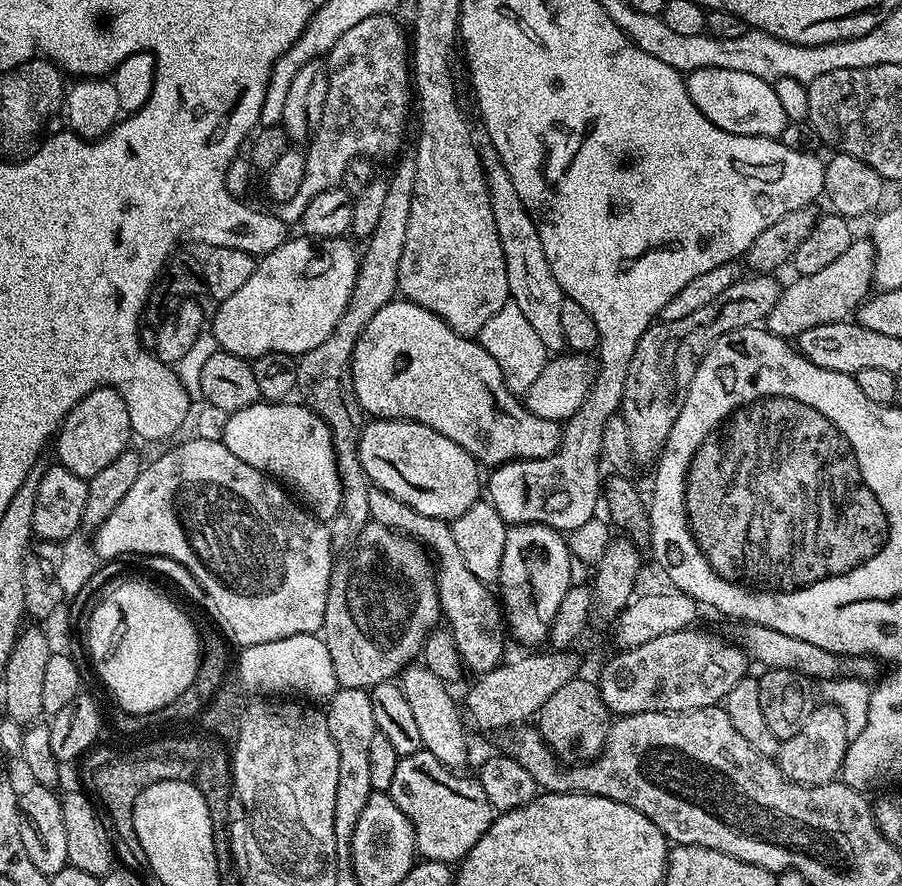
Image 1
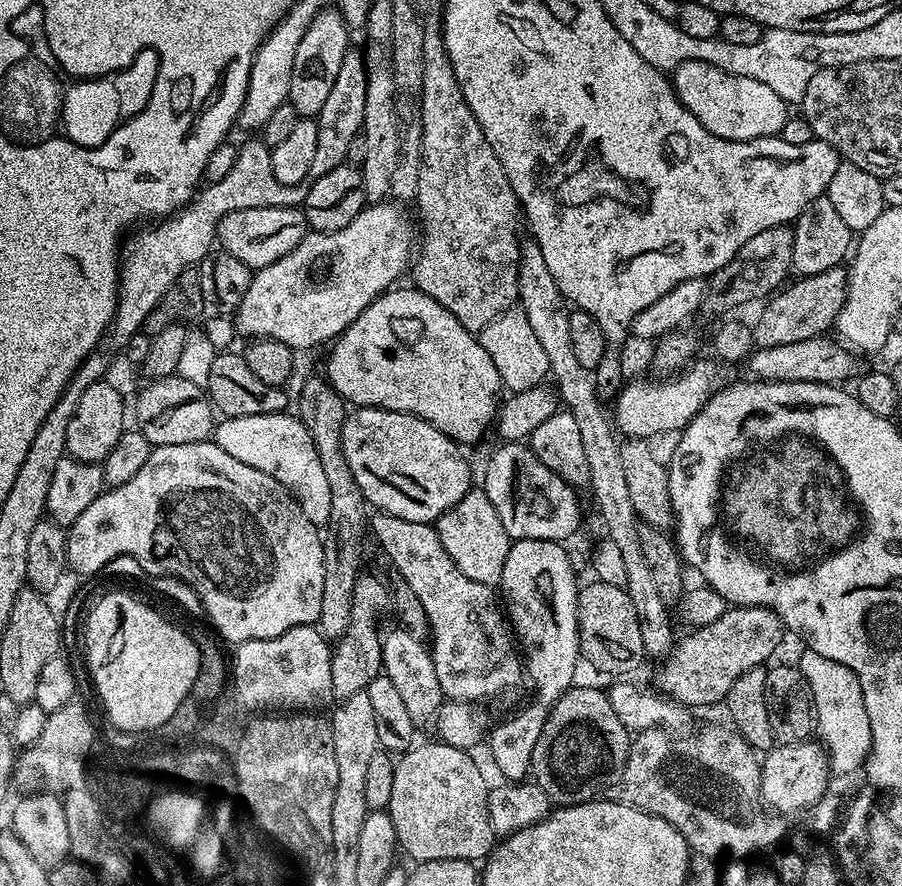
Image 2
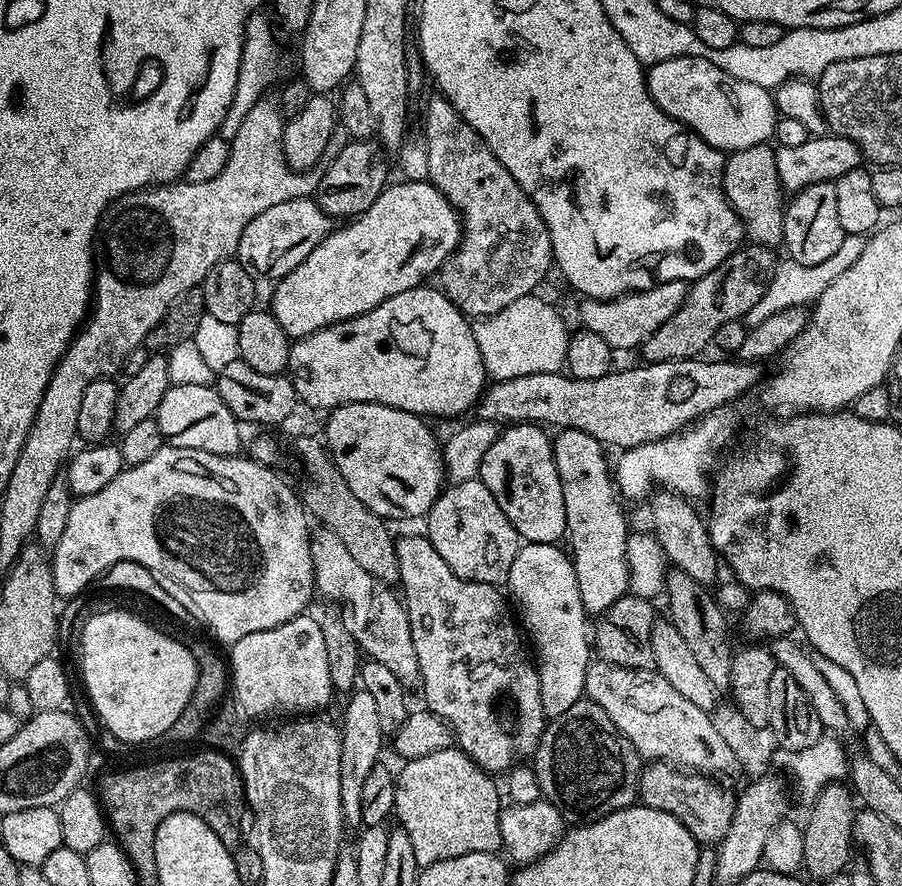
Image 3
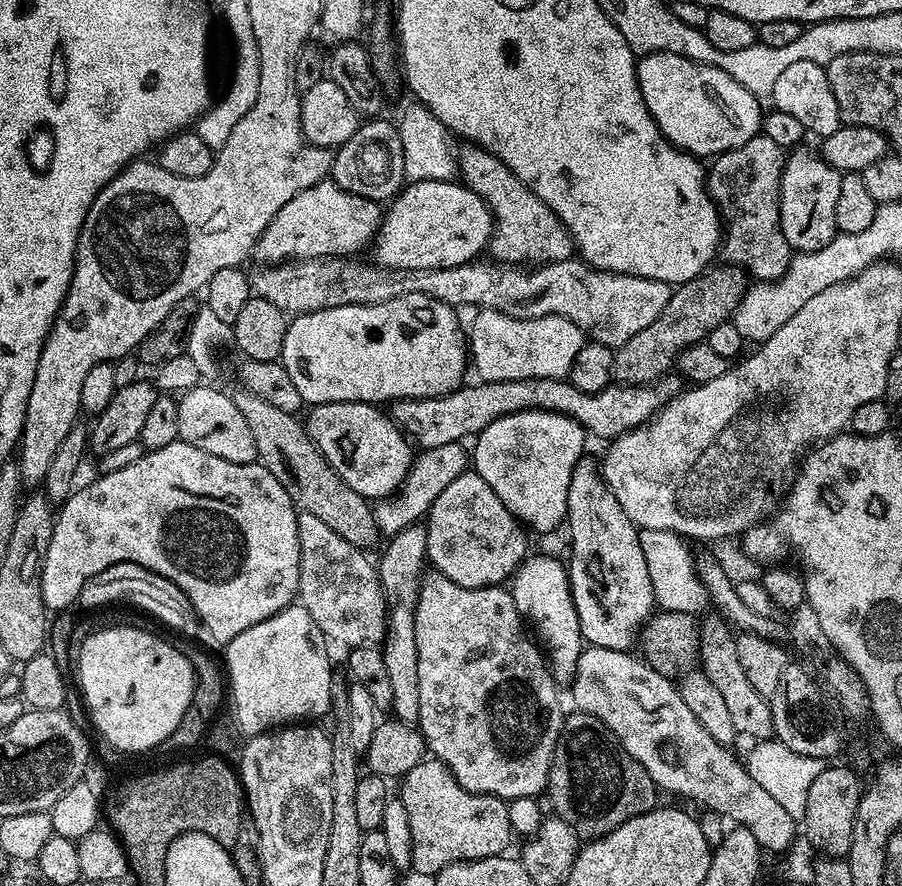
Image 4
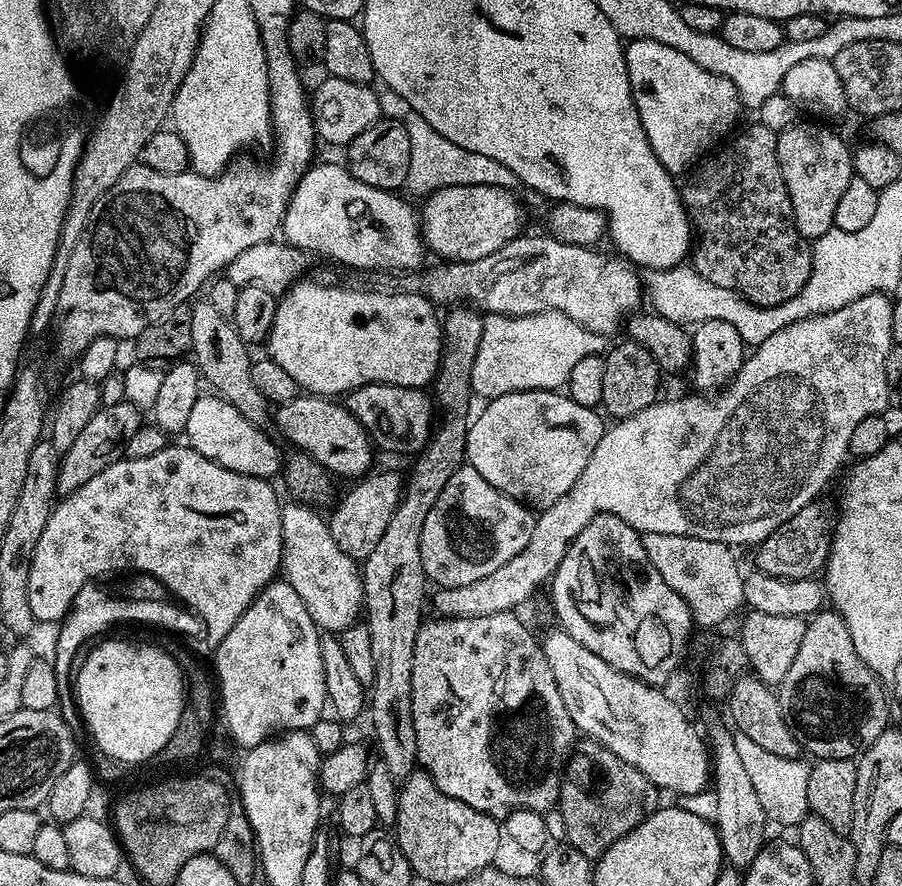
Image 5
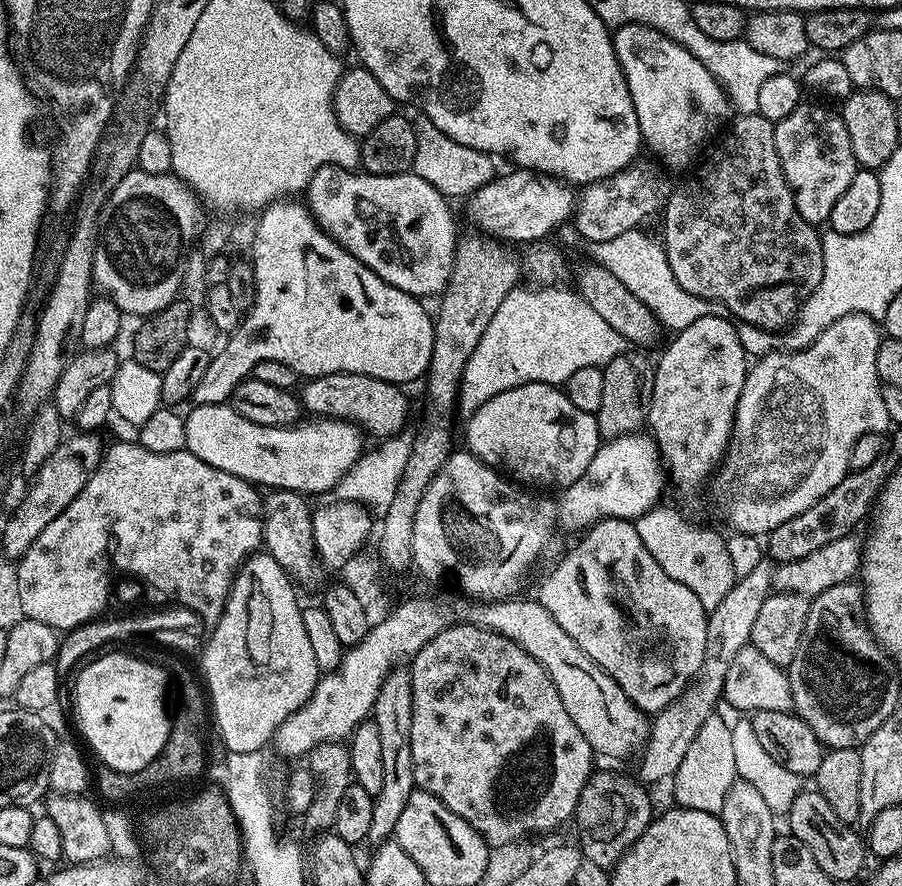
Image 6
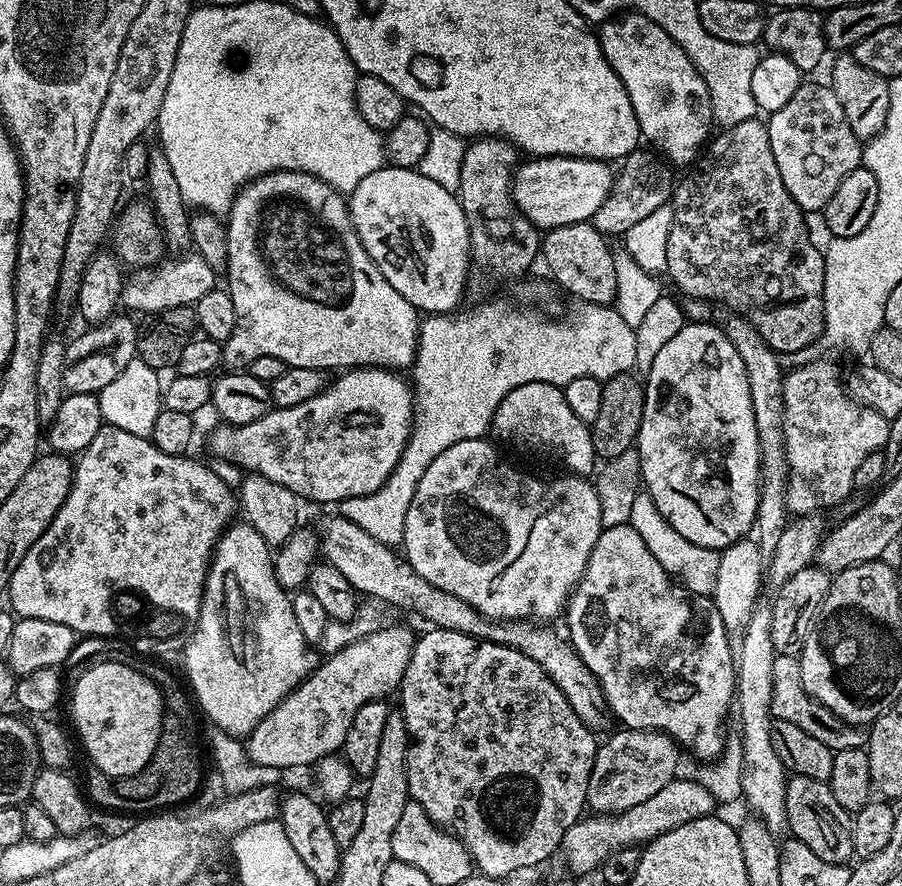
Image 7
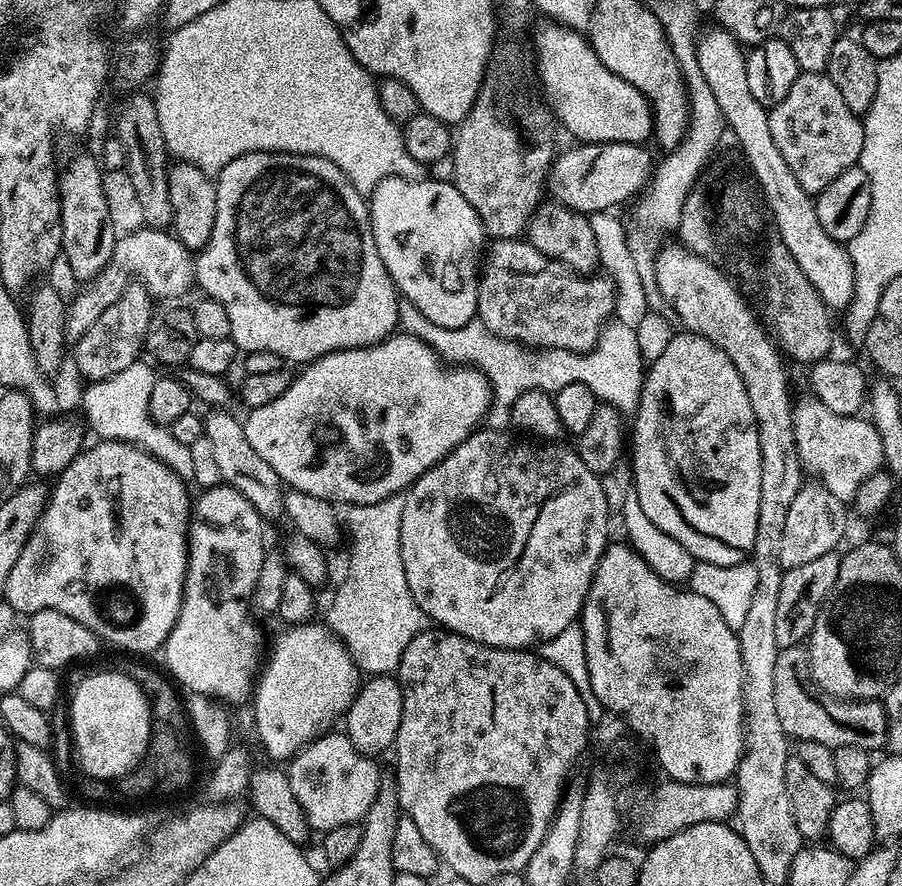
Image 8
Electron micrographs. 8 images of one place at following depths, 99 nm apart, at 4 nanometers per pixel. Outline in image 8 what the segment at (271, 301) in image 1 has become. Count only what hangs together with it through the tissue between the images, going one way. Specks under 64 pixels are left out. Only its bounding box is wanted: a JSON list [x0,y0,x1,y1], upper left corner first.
[546,142,654,214]

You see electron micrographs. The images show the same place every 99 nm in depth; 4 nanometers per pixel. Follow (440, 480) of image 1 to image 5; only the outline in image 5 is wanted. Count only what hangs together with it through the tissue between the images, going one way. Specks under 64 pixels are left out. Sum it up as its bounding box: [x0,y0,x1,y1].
[274,394,374,478]

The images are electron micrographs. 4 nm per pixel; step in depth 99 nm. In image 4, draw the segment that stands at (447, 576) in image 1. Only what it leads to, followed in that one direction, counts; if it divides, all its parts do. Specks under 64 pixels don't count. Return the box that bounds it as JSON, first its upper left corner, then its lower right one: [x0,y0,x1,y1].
[414,571,566,802]

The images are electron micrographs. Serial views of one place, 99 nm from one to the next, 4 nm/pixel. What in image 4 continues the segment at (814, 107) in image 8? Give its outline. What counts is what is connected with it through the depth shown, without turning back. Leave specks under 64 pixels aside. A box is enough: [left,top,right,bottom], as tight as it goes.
[780,146,842,253]

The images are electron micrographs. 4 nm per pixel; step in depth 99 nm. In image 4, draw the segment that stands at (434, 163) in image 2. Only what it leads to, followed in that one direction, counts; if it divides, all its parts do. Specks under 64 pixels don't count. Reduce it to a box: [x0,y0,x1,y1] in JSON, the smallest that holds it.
[458,143,574,266]

